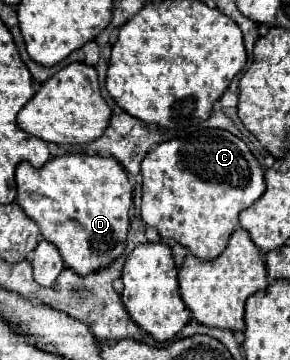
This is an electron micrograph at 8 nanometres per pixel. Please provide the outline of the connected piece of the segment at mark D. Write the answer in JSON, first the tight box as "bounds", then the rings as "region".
{"bounds":[17,154,133,274],"region":[[[65,154],[51,158],[43,168],[33,168],[29,162],[21,162],[17,172],[17,202],[23,212],[39,226],[41,236],[57,246],[63,262],[77,274],[91,274],[121,256],[125,250],[129,230],[129,210],[133,206],[133,186],[127,180],[127,172],[115,158],[87,156],[87,154]]]}

